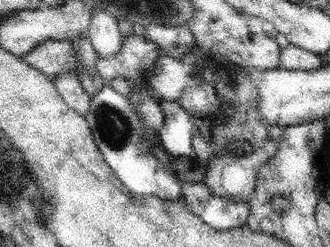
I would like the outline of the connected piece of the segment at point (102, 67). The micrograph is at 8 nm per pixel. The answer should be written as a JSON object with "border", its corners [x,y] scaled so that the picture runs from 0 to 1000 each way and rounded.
{"border":[[[415,142],[367,146],[367,178],[370,211],[358,227],[291,239],[294,291],[330,332],[345,308],[376,308],[406,340],[442,340],[436,300],[476,259],[479,219],[488,215],[482,186]]]}

